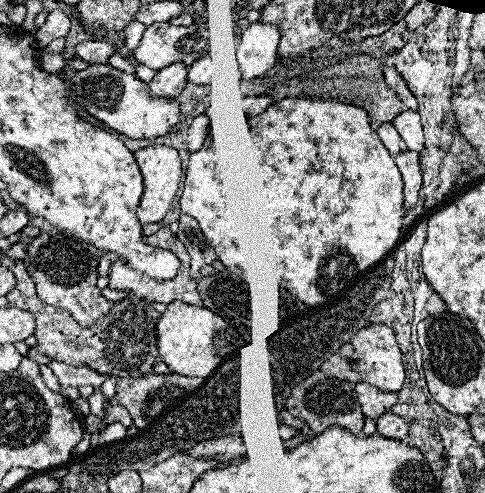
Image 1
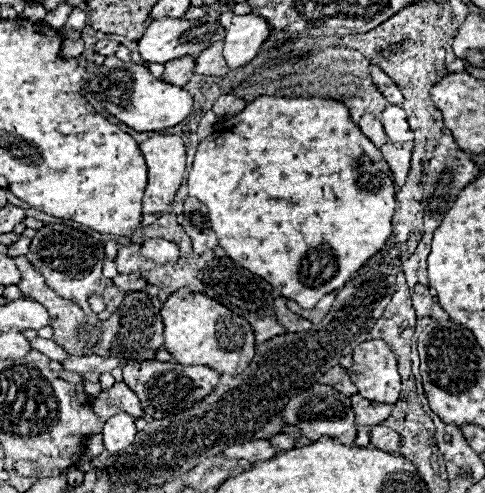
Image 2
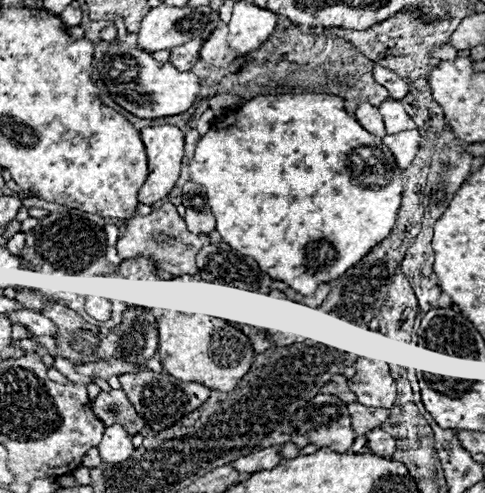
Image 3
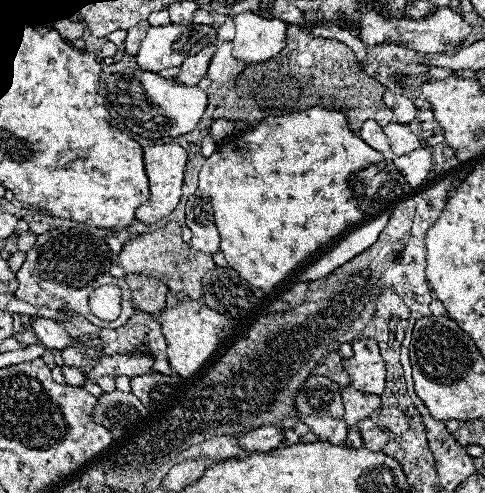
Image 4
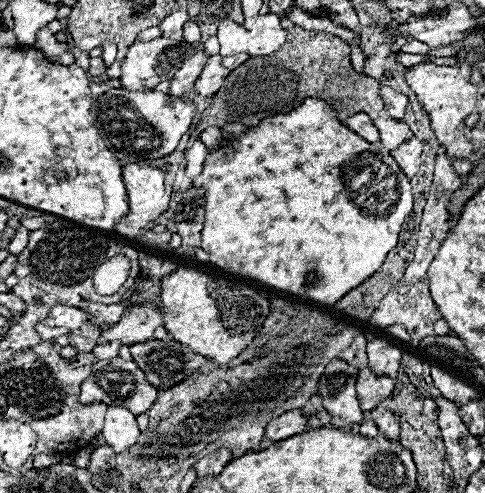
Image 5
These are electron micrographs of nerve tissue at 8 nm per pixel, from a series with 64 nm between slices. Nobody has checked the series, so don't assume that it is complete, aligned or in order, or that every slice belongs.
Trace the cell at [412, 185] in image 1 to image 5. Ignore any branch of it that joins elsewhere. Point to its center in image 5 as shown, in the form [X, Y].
[409, 155]

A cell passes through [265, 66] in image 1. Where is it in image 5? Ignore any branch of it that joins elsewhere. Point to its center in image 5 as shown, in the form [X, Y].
[260, 35]

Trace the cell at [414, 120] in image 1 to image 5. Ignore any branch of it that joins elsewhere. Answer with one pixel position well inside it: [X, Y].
[393, 133]

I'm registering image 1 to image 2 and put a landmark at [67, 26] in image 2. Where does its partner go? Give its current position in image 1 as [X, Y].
[48, 31]

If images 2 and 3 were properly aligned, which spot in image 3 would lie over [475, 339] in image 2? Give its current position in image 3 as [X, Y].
[476, 327]

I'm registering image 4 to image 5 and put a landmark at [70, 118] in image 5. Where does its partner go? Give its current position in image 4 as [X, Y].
[84, 101]

